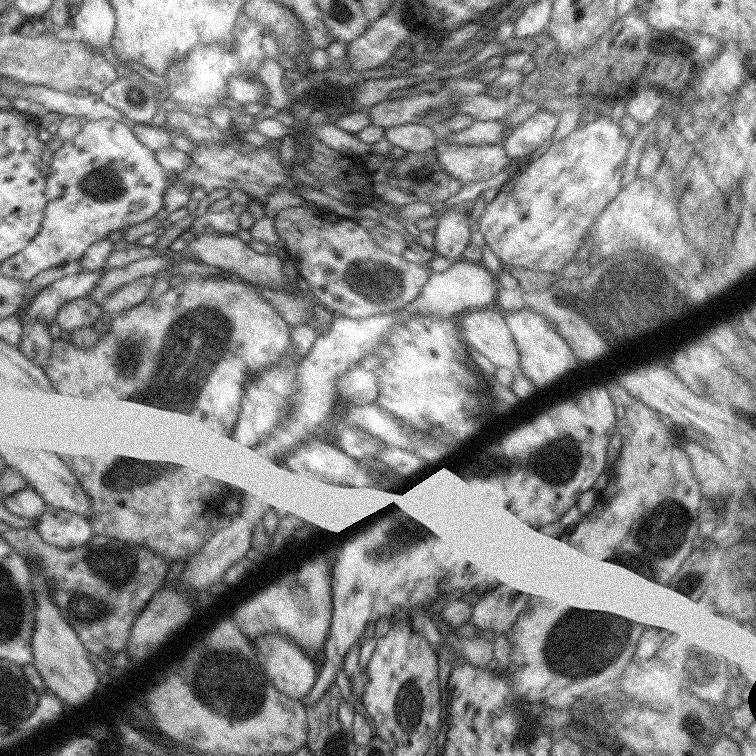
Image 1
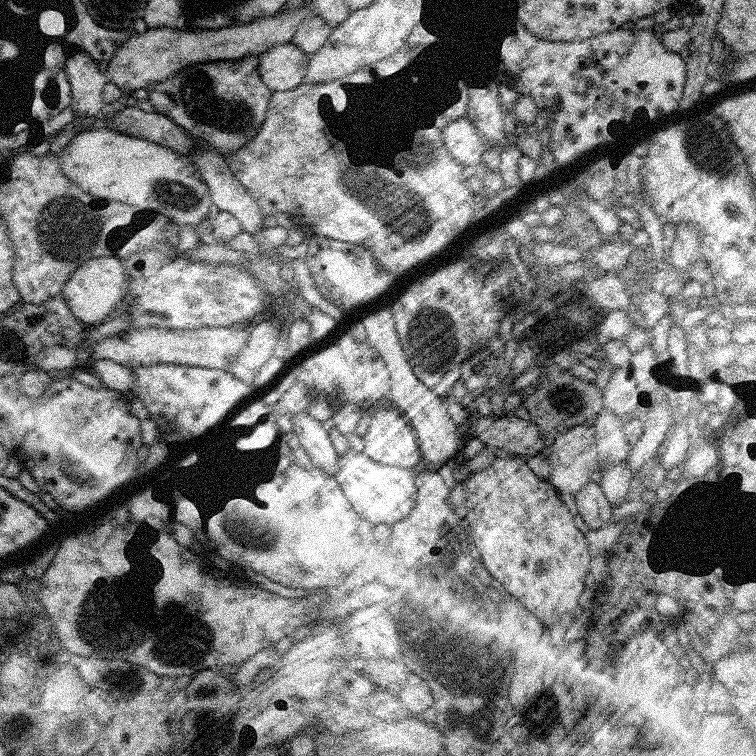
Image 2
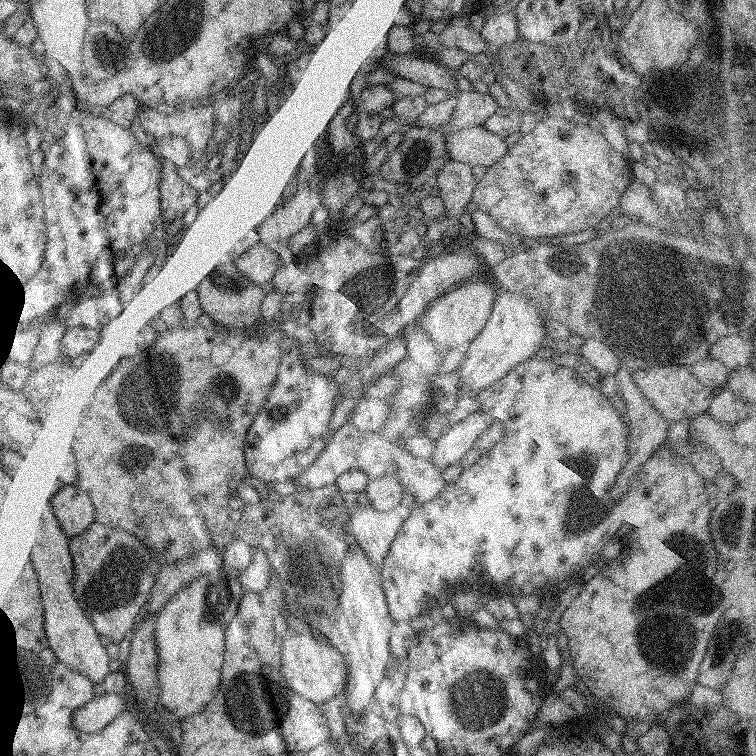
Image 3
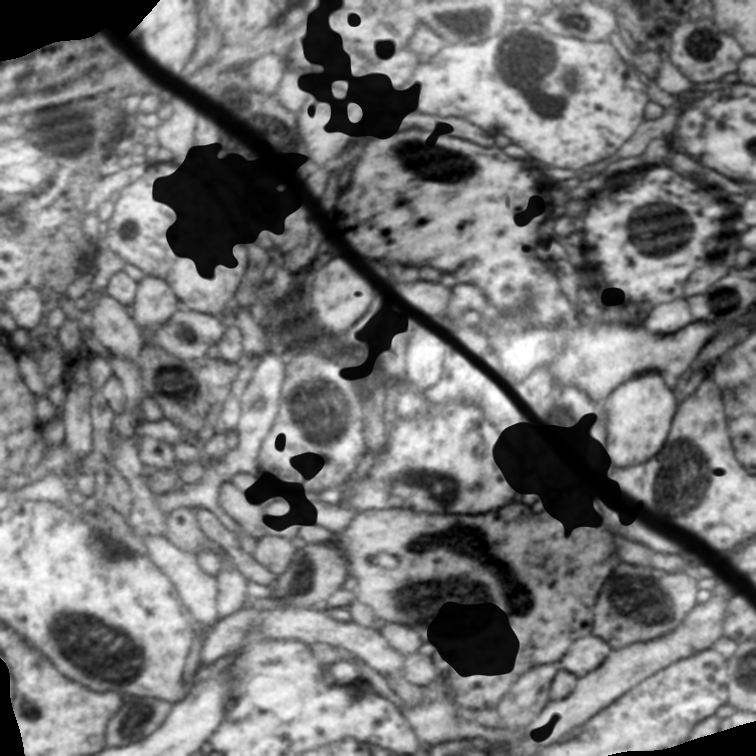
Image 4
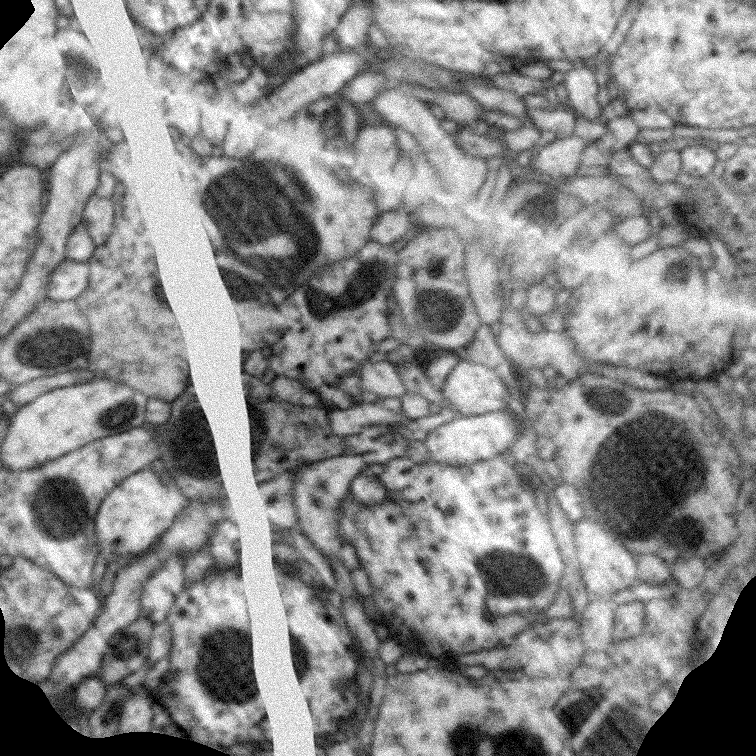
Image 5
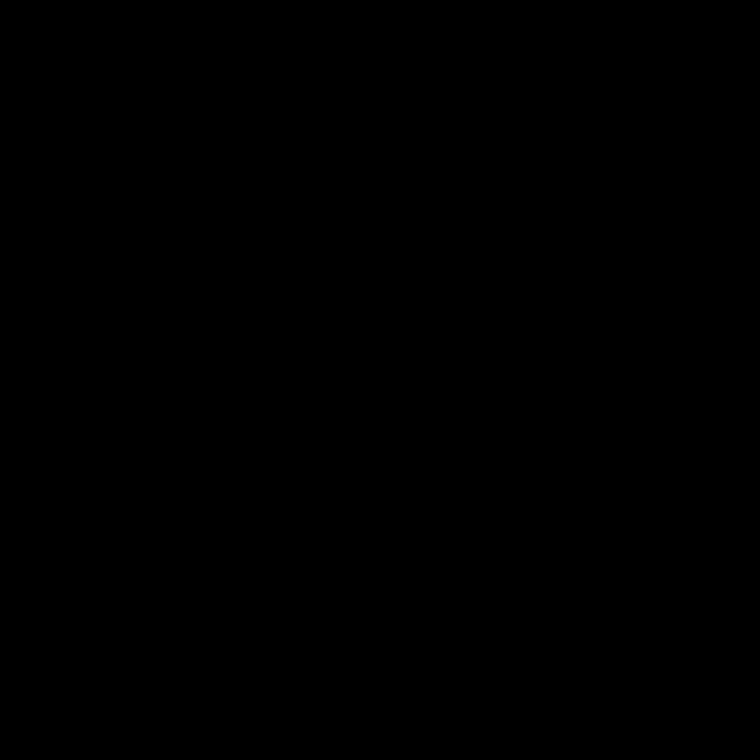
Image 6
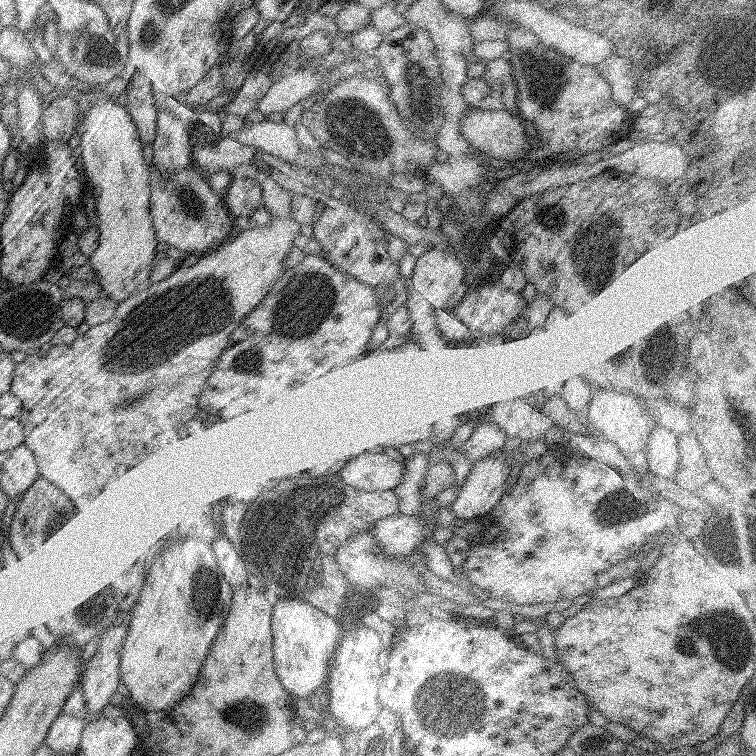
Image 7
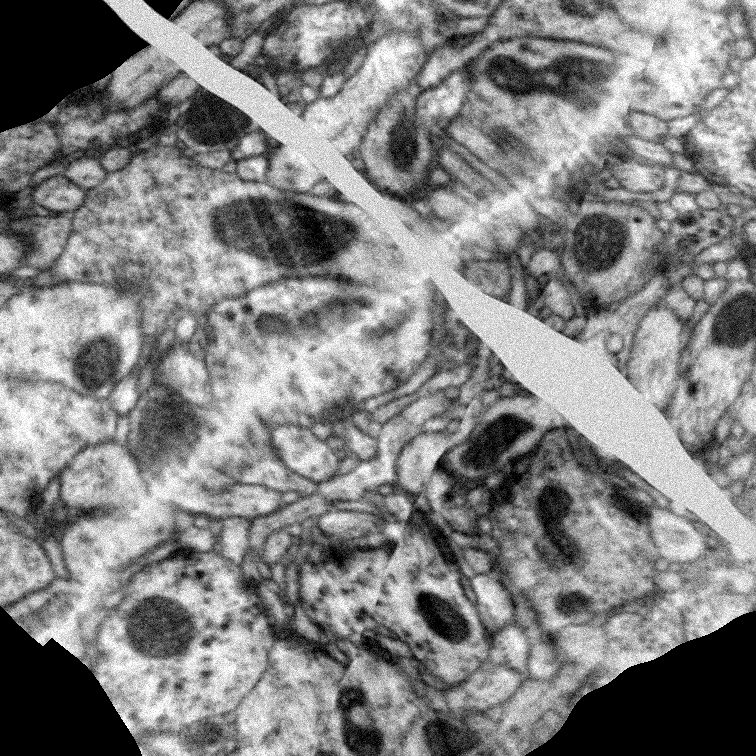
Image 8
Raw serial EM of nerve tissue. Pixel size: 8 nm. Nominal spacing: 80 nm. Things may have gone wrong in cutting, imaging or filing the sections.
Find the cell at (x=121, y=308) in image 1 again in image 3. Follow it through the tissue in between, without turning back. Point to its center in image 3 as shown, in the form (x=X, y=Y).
(x=139, y=339)

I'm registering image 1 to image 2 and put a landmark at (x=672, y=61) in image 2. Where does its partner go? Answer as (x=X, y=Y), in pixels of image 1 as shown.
(x=85, y=127)

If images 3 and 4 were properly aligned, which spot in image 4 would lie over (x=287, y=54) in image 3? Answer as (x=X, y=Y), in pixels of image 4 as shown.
(x=112, y=517)

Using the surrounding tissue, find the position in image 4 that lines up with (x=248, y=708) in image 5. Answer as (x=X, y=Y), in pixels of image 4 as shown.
(x=672, y=197)

